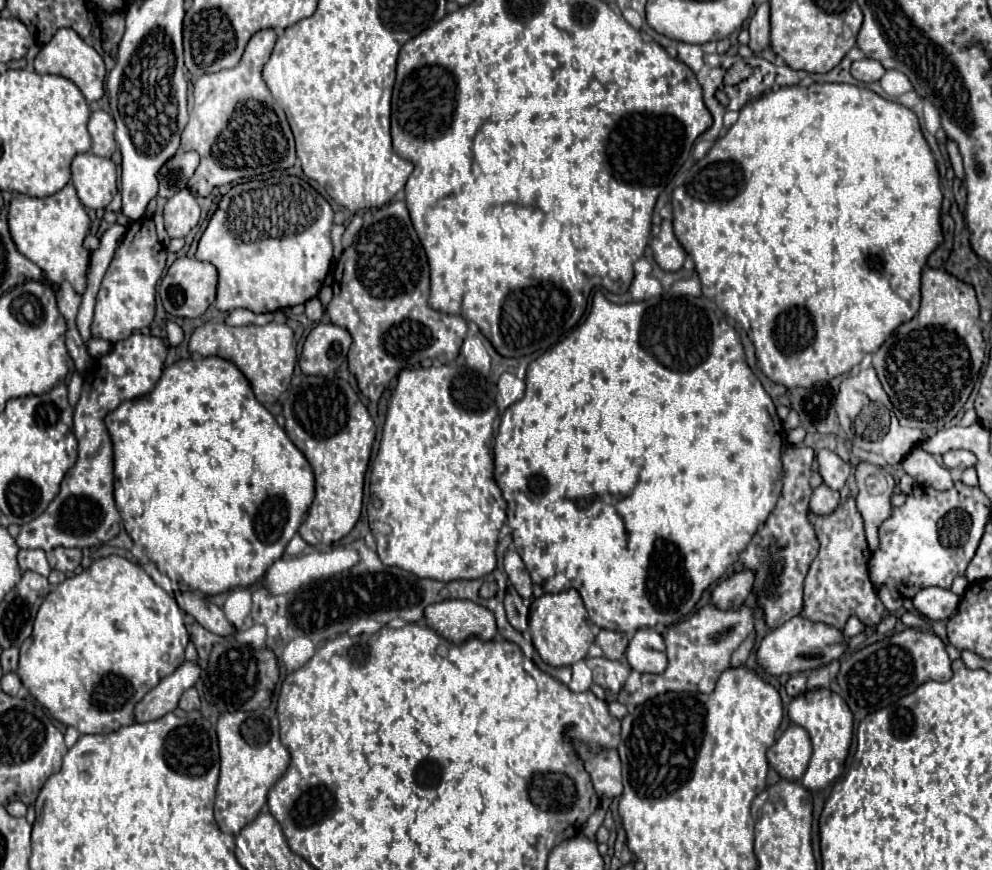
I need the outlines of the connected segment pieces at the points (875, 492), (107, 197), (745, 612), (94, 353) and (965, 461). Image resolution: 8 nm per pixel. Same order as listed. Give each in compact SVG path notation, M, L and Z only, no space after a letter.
M862 462L856 468L856 482L858 482L858 496L856 504L866 524L866 538L870 550L878 550L878 526L884 518L890 516L890 494L896 482L892 480L886 468Z
M92 152L76 154L72 160L72 182L78 198L88 208L106 208L116 192L116 164Z
M714 604L704 606L690 620L674 626L664 642L668 654L668 668L664 674L643 674L642 686L638 692L628 696L626 692L618 694L618 702L624 704L642 704L666 692L712 692L718 676L730 666L732 652L744 642L744 638L754 630L754 610L746 604L730 610L720 610Z
M92 338L92 340L88 342L88 352L90 352L92 358L104 356L106 352L110 352L110 348L112 348L112 344L106 342L106 340L100 340L100 338Z
M950 450L950 452L944 454L944 466L948 470L954 470L954 468L966 470L966 468L970 468L974 464L976 464L976 456L972 452L968 452L968 450Z

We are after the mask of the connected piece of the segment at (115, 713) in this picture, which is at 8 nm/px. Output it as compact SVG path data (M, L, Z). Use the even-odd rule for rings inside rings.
M106 556L92 562L82 574L66 578L44 598L34 620L34 634L20 646L18 676L58 722L74 726L82 734L110 734L132 724L134 706L162 678L184 664L188 640L176 600L156 586L138 564L122 556Z

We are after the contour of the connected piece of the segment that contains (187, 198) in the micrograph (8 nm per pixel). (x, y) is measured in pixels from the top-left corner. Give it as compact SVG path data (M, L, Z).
M190 190L176 192L164 206L164 228L170 238L184 238L200 220L200 206Z

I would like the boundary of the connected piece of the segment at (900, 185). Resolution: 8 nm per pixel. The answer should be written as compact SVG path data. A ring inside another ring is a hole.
M812 84L808 88L784 86L776 92L768 92L740 110L738 122L692 166L690 180L684 188L686 194L678 194L678 198L672 200L674 234L696 264L702 294L712 298L726 316L746 330L756 348L758 368L772 382L786 388L810 388L810 384L846 374L852 366L860 364L866 354L876 352L900 324L908 322L918 312L922 266L942 242L942 192L940 174L922 136L918 118L902 104L884 100L872 90L856 88L852 84Z

